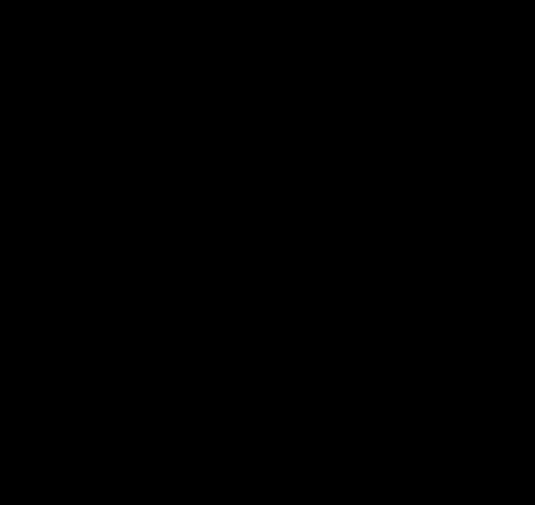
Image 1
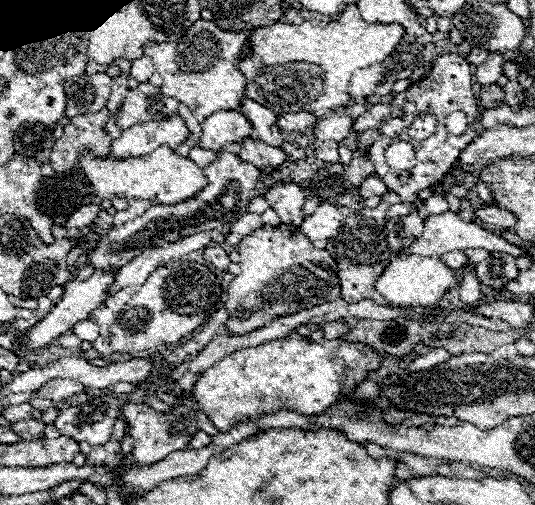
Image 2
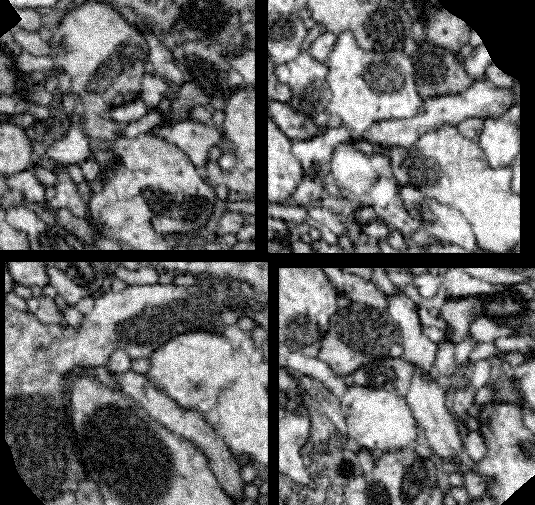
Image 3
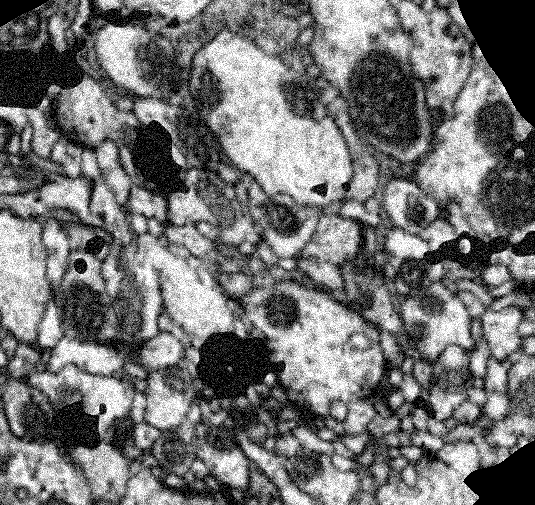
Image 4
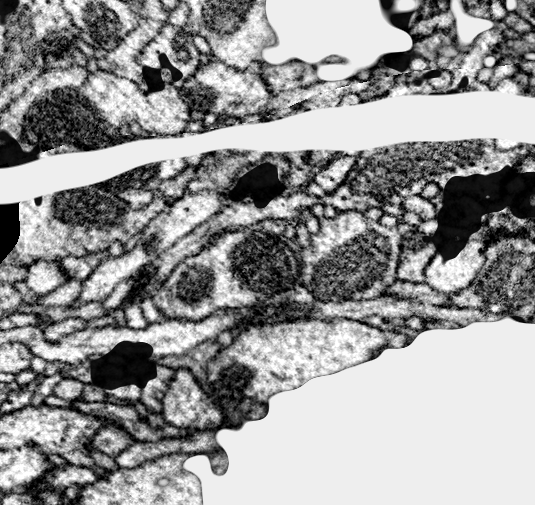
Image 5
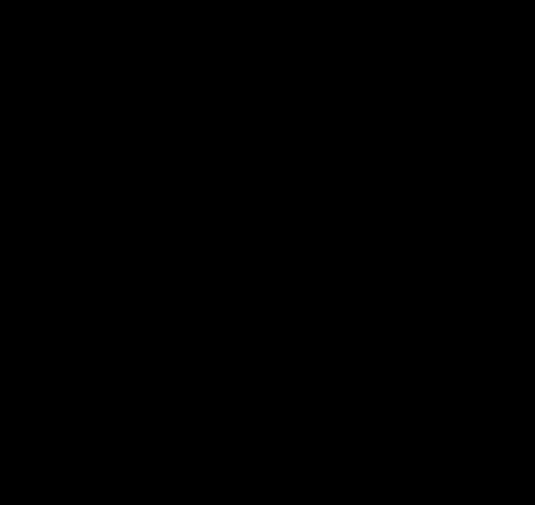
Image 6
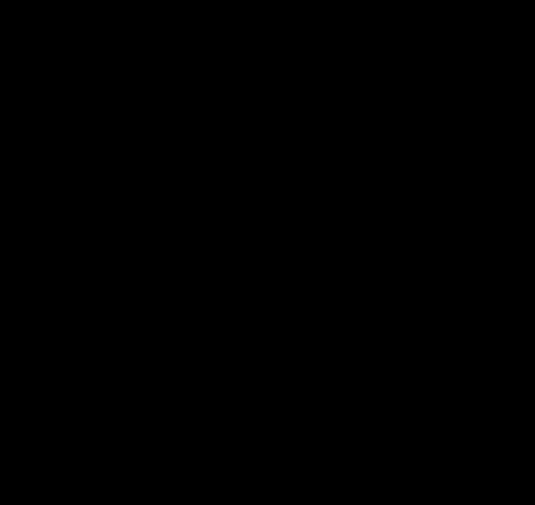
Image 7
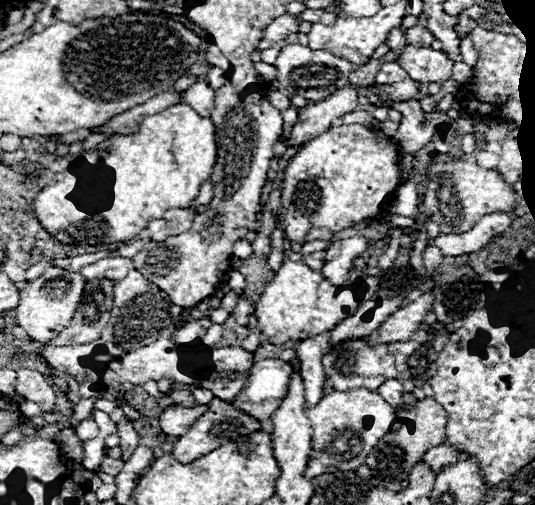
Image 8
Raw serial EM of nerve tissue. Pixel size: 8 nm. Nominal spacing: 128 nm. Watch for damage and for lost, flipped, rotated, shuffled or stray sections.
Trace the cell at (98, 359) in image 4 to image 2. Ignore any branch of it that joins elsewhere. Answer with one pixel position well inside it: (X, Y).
(230, 186)

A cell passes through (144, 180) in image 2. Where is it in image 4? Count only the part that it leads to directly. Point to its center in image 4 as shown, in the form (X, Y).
(194, 300)

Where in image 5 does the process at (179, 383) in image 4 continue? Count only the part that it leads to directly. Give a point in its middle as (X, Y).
(174, 55)

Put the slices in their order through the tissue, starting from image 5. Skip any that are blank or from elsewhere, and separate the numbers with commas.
5, 2, 3, 8, 4

